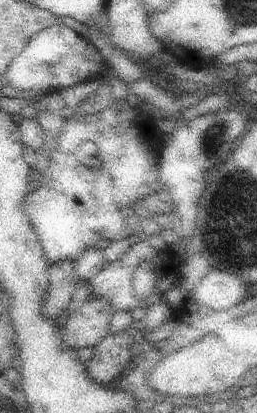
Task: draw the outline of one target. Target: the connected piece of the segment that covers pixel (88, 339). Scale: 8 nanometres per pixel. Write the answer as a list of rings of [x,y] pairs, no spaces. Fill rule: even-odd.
[[[101,296],[87,300],[68,318],[62,329],[64,345],[77,350],[95,347],[107,334],[116,310]]]

